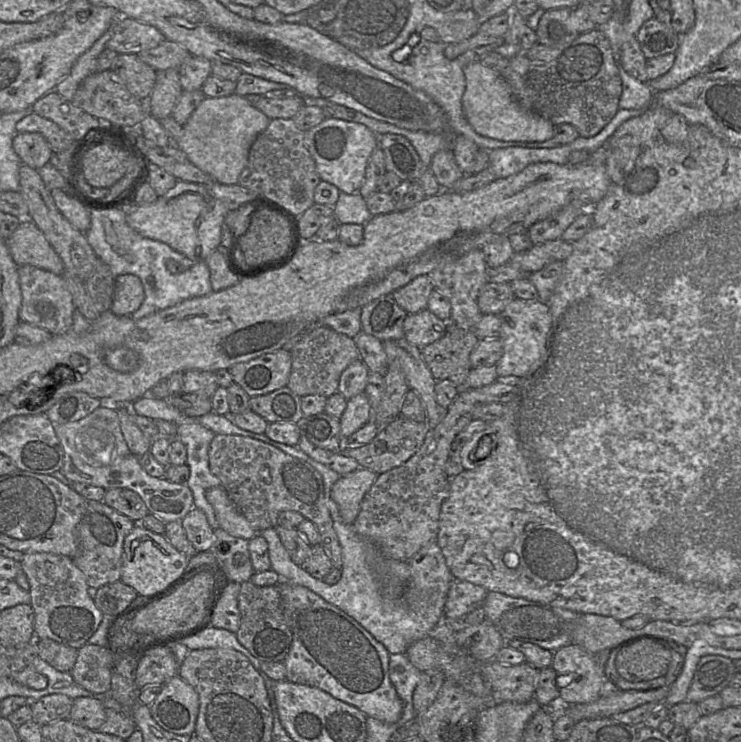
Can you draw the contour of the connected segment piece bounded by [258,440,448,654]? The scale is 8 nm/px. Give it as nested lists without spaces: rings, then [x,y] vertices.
[[[264,441],[284,453],[309,463],[323,478],[326,502],[329,506],[334,529],[342,549],[342,576],[339,582],[330,585],[310,575],[307,570],[297,565],[289,556],[275,528],[267,528],[260,533],[267,541],[271,569],[278,573],[283,581],[304,586],[319,595],[326,602],[338,607],[355,619],[369,631],[390,654],[405,654],[407,648],[415,641],[425,637],[444,616],[444,606],[448,593],[432,590],[410,590],[404,593],[410,578],[409,561],[397,561],[385,557],[379,548],[357,534],[353,525],[346,524],[340,514],[338,505],[332,499],[331,490],[340,474],[328,466],[315,461],[298,446]]]

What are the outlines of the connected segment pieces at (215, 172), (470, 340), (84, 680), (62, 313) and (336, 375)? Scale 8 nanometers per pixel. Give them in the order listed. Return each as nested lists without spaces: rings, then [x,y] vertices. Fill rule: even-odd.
[[[232,94],[219,98],[204,97],[183,125],[178,148],[214,181],[235,185],[246,166],[253,143],[268,127],[270,120],[243,96]]]
[[[451,324],[441,339],[424,347],[422,356],[435,380],[450,380],[463,389],[472,370],[470,354],[479,340],[474,330]]]
[[[86,643],[78,649],[71,670],[73,680],[94,695],[107,695],[111,686],[114,658],[104,646]]]
[[[32,265],[19,266],[18,274],[22,294],[19,310],[20,321],[43,328],[52,335],[61,335],[72,331],[75,305],[65,277]]]
[[[316,327],[307,333],[291,350],[292,367],[287,386],[299,397],[321,395],[326,398],[338,392],[342,372],[360,358],[354,338],[329,327]]]

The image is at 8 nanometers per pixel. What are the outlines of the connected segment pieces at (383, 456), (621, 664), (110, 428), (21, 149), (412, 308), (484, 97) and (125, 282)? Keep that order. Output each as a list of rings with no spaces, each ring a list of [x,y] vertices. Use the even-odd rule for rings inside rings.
[[[398,416],[386,425],[381,426],[379,433],[371,442],[359,447],[343,447],[339,452],[344,456],[355,459],[360,467],[379,475],[409,460],[421,448],[430,429],[428,421],[416,422]]]
[[[653,637],[621,645],[615,658],[617,672],[630,682],[649,681],[665,676],[668,686],[669,664],[670,654]]]
[[[104,403],[88,416],[74,422],[53,424],[64,451],[63,474],[71,482],[86,483],[105,490],[127,488],[136,492],[144,501],[149,514],[164,523],[181,521],[194,507],[191,489],[186,484],[173,483],[165,478],[150,476],[131,453],[123,436],[118,409]]]
[[[38,132],[16,133],[12,146],[22,164],[39,170],[53,153],[47,140]]]
[[[420,275],[404,287],[393,292],[397,304],[408,314],[415,314],[427,309],[428,300],[435,290],[428,275]]]
[[[481,60],[468,63],[463,71],[466,81],[463,112],[477,133],[501,141],[543,142],[554,137],[556,126],[541,115],[522,108],[499,71],[485,66]]]
[[[133,274],[116,277],[111,312],[117,316],[131,316],[145,300],[145,291],[141,279]]]

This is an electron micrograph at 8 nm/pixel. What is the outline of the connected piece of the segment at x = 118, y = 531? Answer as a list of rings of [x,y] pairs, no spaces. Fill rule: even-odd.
[[[88,501],[85,513],[77,526],[78,549],[72,559],[83,573],[89,587],[98,589],[120,580],[124,539],[135,525],[129,517],[103,501]]]

